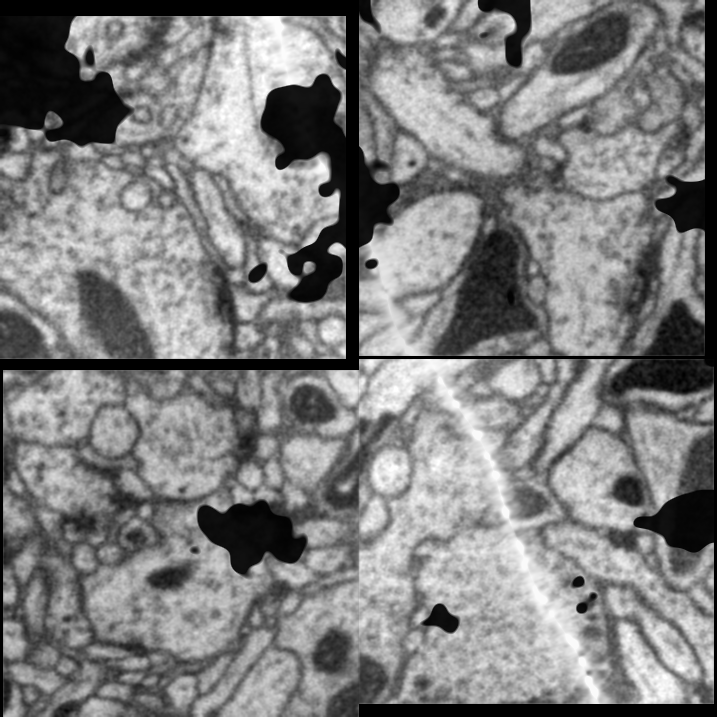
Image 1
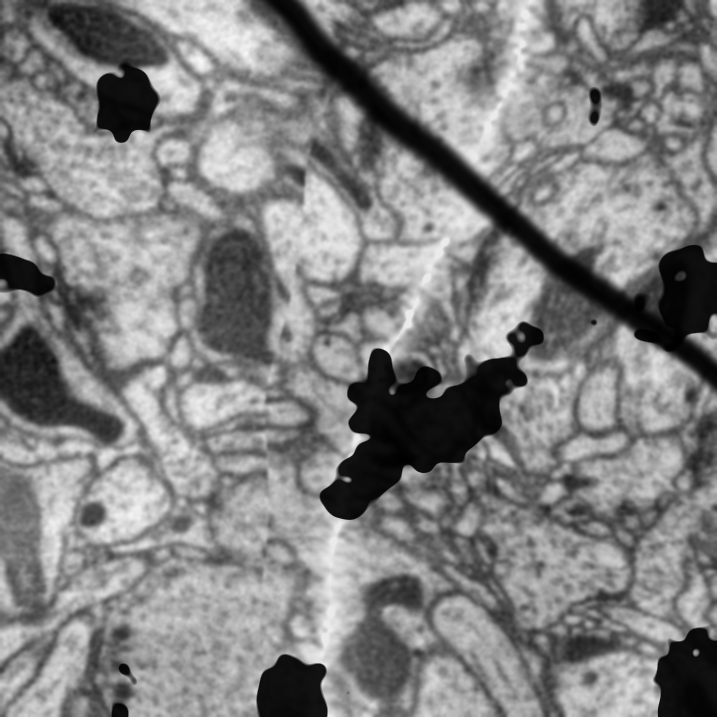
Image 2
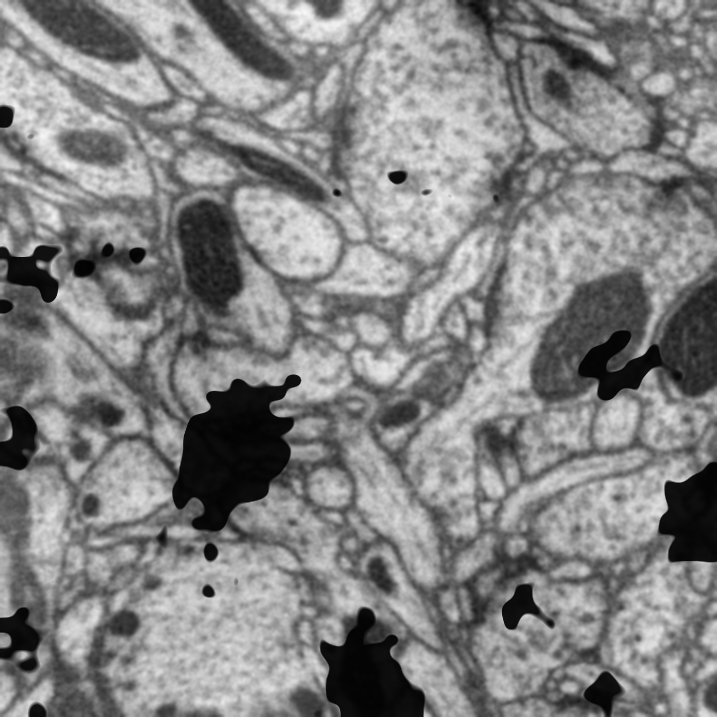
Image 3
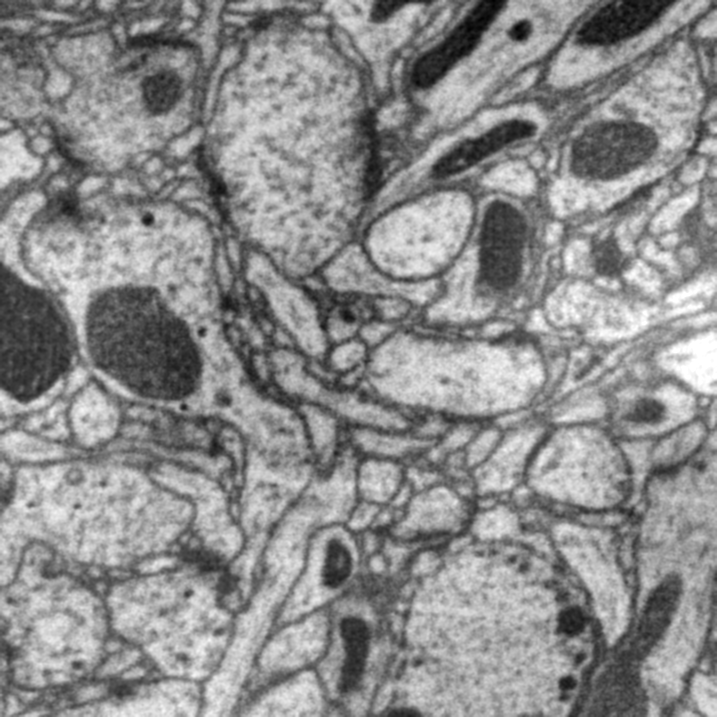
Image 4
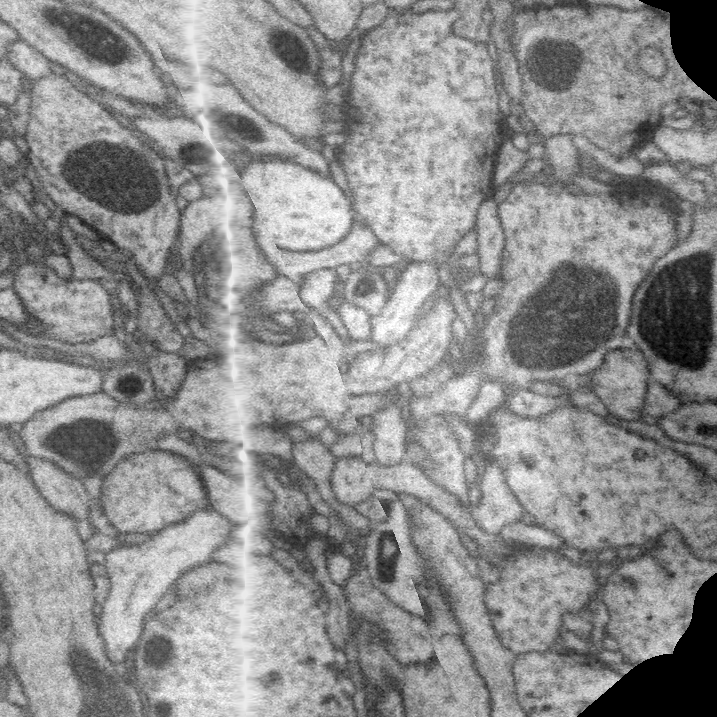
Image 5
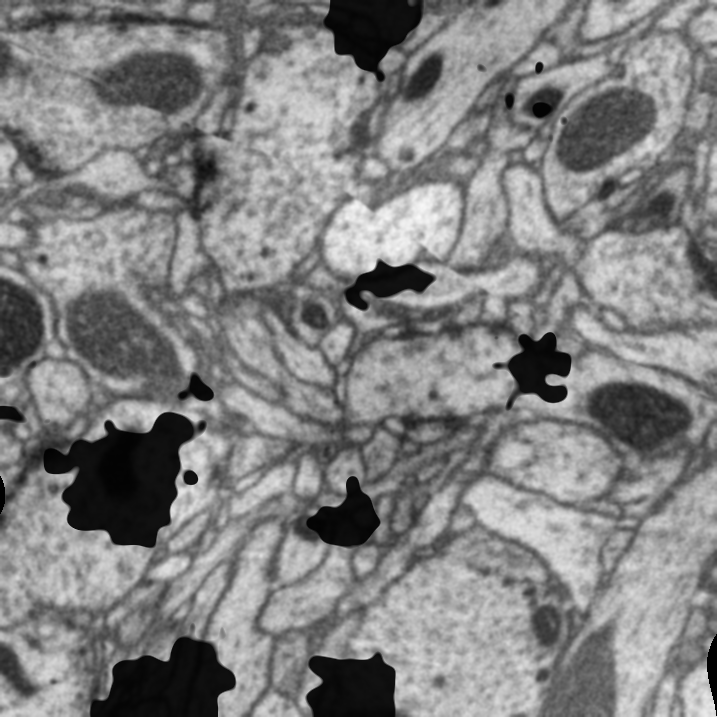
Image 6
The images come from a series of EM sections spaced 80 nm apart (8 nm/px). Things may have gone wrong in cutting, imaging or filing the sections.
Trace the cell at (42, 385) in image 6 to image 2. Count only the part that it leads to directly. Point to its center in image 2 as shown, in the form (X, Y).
(598, 405)

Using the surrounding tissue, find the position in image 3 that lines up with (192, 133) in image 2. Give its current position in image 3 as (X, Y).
(172, 133)

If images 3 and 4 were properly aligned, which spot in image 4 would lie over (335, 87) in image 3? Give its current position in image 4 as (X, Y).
(383, 91)

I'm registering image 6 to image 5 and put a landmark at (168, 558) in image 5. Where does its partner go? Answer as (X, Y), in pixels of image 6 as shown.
(544, 529)

